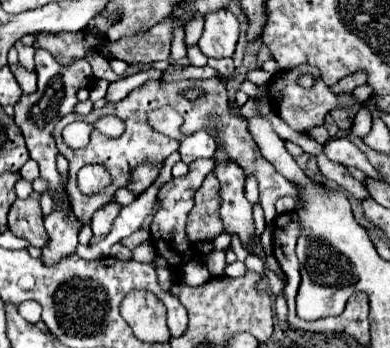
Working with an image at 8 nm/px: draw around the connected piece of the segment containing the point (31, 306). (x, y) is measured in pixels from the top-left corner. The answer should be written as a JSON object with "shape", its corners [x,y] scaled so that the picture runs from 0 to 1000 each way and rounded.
{"shape":[[[62,868],[46,879],[46,897],[82,931],[103,925],[103,902],[108,902],[108,879],[97,868]]]}

